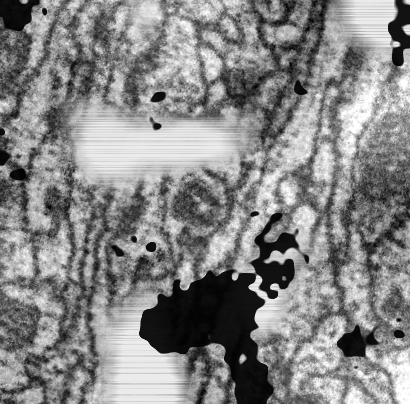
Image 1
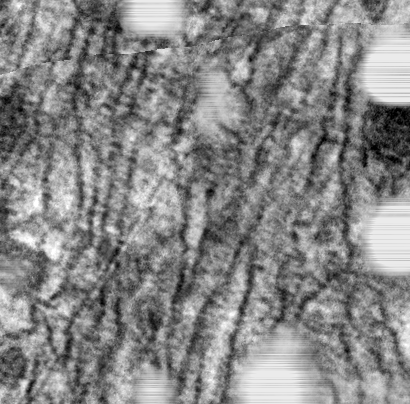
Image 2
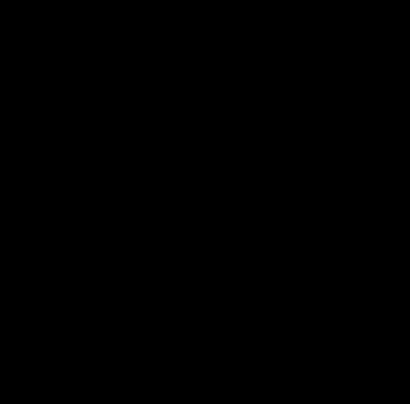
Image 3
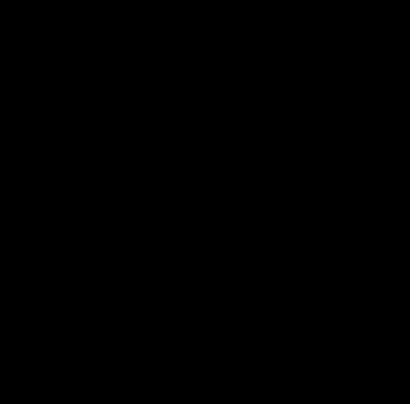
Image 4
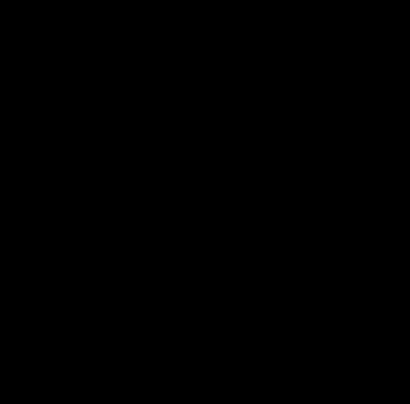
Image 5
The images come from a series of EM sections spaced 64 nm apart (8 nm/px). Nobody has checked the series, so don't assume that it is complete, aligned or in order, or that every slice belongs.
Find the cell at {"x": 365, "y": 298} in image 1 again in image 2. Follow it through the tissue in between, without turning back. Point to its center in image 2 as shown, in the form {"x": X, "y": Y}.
{"x": 363, "y": 203}

